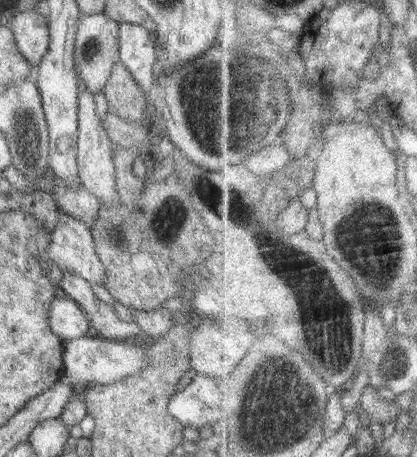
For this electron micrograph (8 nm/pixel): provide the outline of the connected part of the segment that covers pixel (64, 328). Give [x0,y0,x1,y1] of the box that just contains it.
[48,298,92,342]

